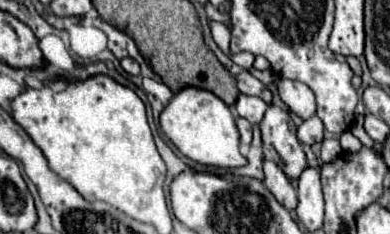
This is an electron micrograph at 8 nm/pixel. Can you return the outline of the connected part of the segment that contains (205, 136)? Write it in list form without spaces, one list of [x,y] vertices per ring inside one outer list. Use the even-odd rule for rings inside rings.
[[[186,87],[180,93],[176,93],[170,105],[162,111],[160,125],[166,137],[178,147],[178,151],[196,163],[212,165],[212,167],[246,165],[246,157],[240,153],[240,135],[234,117],[228,105],[222,103],[222,99],[218,99],[210,91]]]

